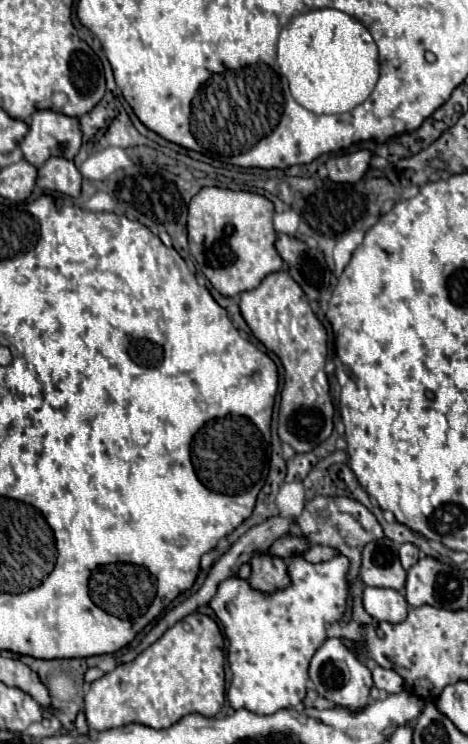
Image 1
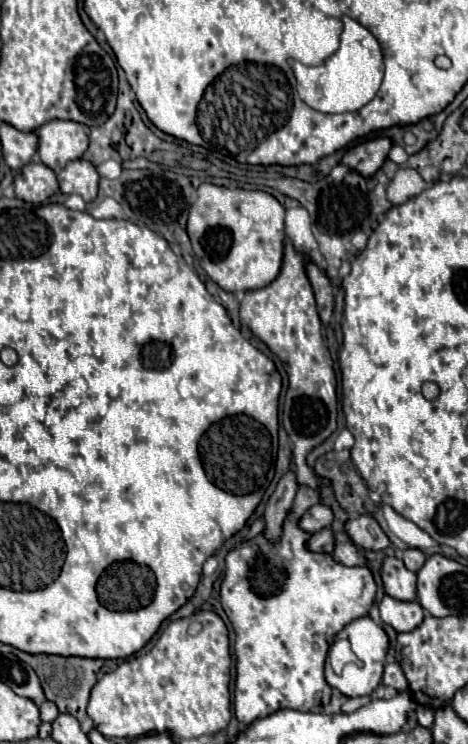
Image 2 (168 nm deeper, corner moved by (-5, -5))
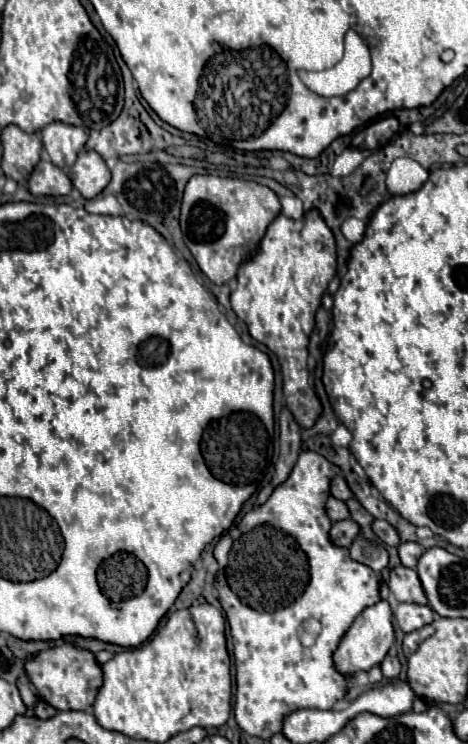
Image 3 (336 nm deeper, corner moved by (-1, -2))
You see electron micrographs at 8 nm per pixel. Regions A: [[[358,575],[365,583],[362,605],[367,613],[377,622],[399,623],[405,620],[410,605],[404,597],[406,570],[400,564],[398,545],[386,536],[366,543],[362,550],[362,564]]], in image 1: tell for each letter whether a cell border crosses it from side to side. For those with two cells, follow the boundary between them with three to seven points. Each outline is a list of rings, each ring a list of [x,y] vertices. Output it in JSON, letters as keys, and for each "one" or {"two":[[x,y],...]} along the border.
{"A":{"two":[[366,586],[384,586],[402,591]]}}

